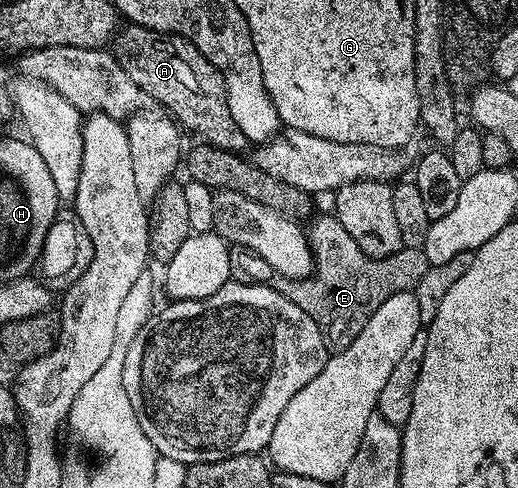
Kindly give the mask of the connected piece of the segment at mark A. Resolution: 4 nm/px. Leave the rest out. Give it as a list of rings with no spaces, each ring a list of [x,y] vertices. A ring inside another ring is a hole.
[[[124,24],[117,29],[110,43],[110,53],[145,96],[151,101],[153,98],[161,102],[156,104],[163,107],[187,133],[189,130],[197,134],[201,143],[235,152],[249,149],[248,137],[238,124],[234,124],[234,116],[230,116],[230,104],[220,74],[210,63],[199,62],[195,49],[186,44],[185,39],[145,26]]]

